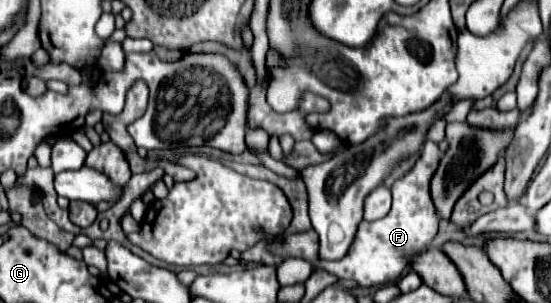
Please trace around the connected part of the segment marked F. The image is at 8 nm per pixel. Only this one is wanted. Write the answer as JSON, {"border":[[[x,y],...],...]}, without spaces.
{"border":[[[427,141],[423,155],[415,161],[415,165],[393,183],[391,211],[383,219],[371,223],[363,221],[355,235],[355,243],[347,253],[347,259],[341,259],[339,263],[321,263],[323,269],[341,279],[353,279],[361,287],[375,287],[375,285],[385,285],[389,281],[397,281],[407,263],[417,253],[427,249],[437,235],[439,219],[435,215],[435,207],[427,191],[431,171],[435,171],[437,163],[439,163],[439,149],[433,141]]]}

